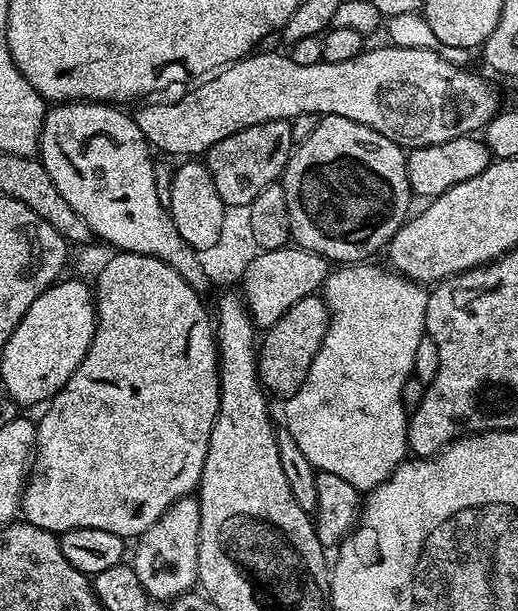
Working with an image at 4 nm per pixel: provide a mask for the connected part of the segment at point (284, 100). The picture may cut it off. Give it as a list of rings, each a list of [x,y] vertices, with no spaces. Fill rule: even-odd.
[[[385,45],[375,50],[367,49],[352,56],[352,60],[323,60],[316,64],[296,64],[296,60],[292,60],[286,52],[254,52],[199,81],[195,85],[199,86],[188,91],[179,102],[158,102],[155,106],[142,104],[138,111],[133,111],[132,117],[155,151],[166,156],[202,156],[212,148],[212,144],[244,128],[272,120],[293,120],[305,113],[315,116],[335,114],[356,120],[388,136],[388,140],[407,151],[473,135],[485,128],[499,113],[498,94],[493,84],[473,74],[473,69],[449,63],[445,55],[437,50]]]

